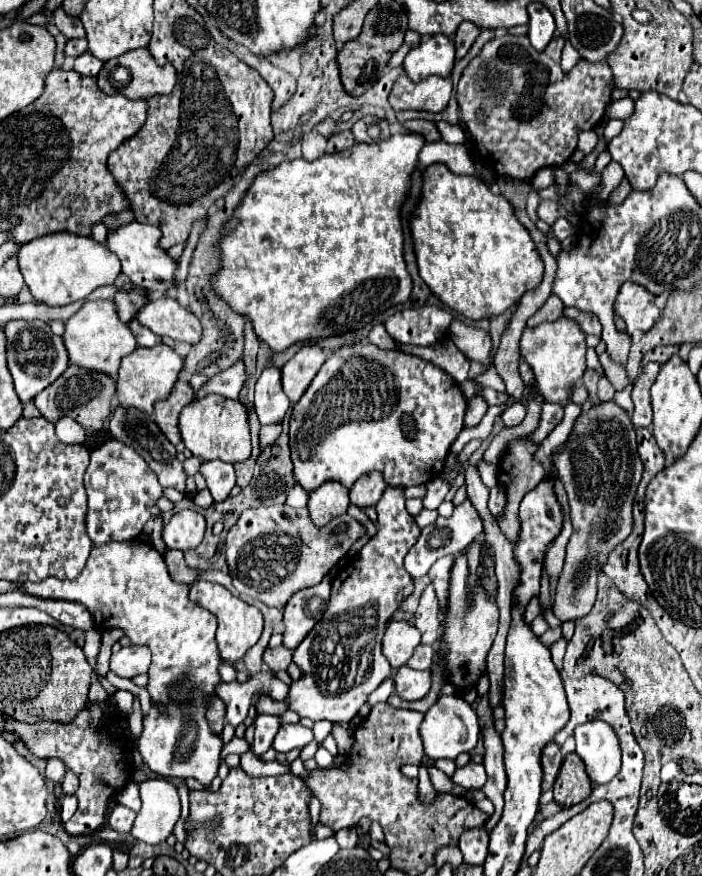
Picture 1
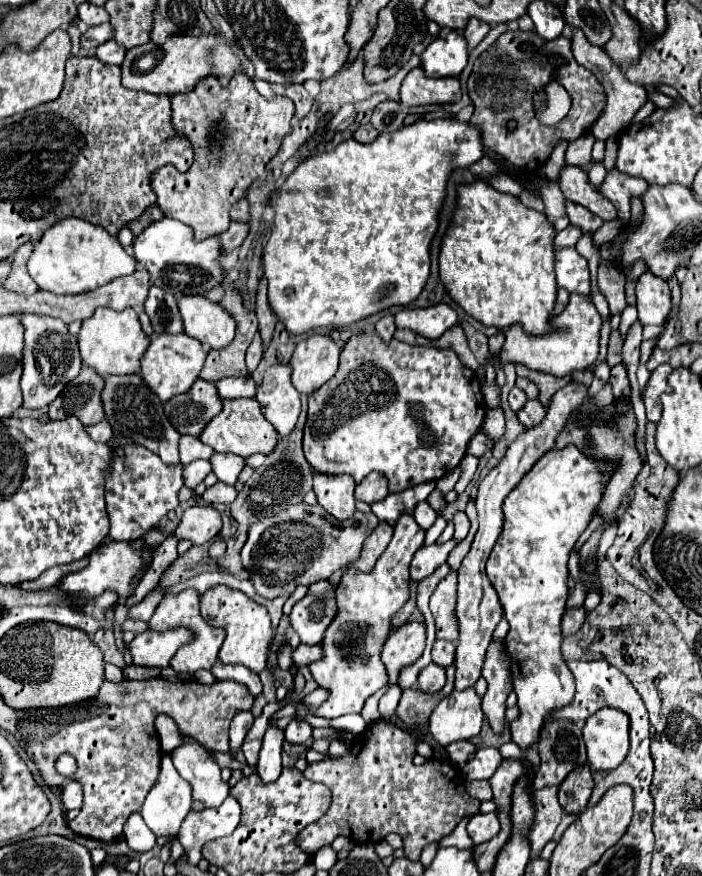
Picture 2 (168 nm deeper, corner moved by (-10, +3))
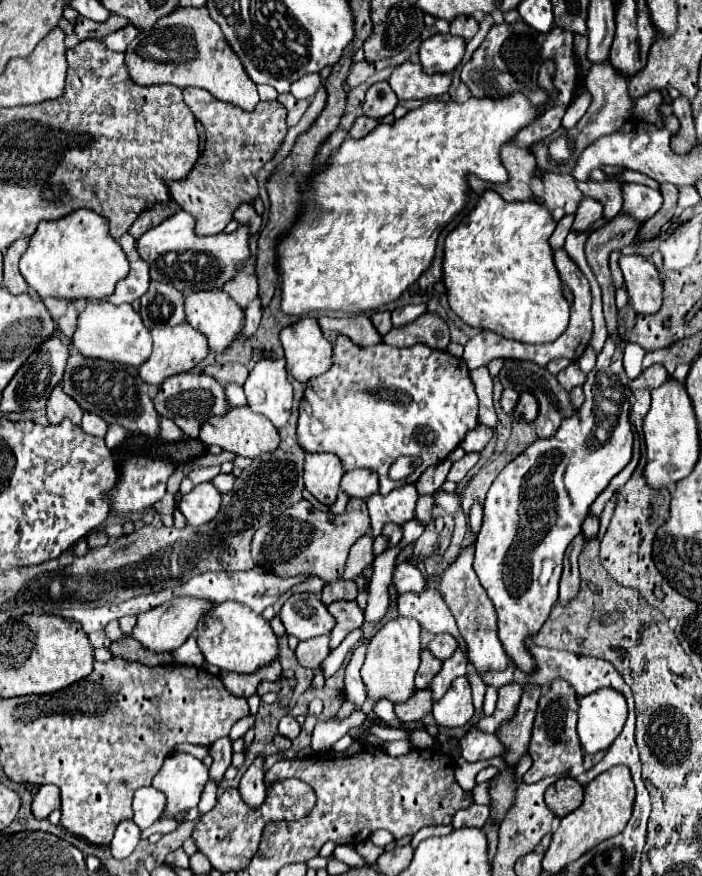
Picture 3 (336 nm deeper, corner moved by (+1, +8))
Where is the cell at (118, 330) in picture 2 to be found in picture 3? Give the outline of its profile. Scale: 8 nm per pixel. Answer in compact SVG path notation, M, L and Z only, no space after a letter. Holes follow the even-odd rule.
M106 300L88 302L84 306L78 318L78 328L74 332L72 344L80 354L88 358L100 358L130 366L140 366L152 354L152 336L150 330L144 326L140 314L130 304L114 306Z

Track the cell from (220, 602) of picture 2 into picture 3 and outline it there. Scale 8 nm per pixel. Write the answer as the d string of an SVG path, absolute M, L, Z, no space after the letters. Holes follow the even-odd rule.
M238 602L218 604L196 628L198 648L204 654L206 662L218 666L220 670L238 672L238 674L254 674L258 668L268 666L278 658L278 638L270 628L270 622L260 614Z

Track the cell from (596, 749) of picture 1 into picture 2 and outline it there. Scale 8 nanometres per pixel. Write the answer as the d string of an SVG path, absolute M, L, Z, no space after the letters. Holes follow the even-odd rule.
M603 707L585 721L583 739L589 765L595 771L613 771L629 753L629 717L619 709Z

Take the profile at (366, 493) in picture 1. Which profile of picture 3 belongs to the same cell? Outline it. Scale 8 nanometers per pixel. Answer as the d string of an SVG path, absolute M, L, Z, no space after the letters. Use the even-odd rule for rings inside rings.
M366 468L344 472L342 490L352 498L366 500L368 496L378 492L378 476L372 470L366 470Z

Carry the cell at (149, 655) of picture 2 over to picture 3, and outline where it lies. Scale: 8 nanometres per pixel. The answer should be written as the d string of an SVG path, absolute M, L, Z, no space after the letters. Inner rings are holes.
M180 596L174 598L166 604L160 604L156 608L150 608L148 612L142 612L138 616L138 624L132 630L132 636L142 642L144 648L152 650L152 652L172 652L174 648L178 648L184 640L188 640L188 636L196 630L196 624L210 612L214 610L216 602L212 600L198 600L192 596Z

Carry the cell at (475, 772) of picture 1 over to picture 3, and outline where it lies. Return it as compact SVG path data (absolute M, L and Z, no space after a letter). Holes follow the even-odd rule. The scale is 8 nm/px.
M470 726L460 740L460 750L464 760L478 762L478 760L490 760L494 756L504 756L506 746L494 734L486 734L476 726Z

